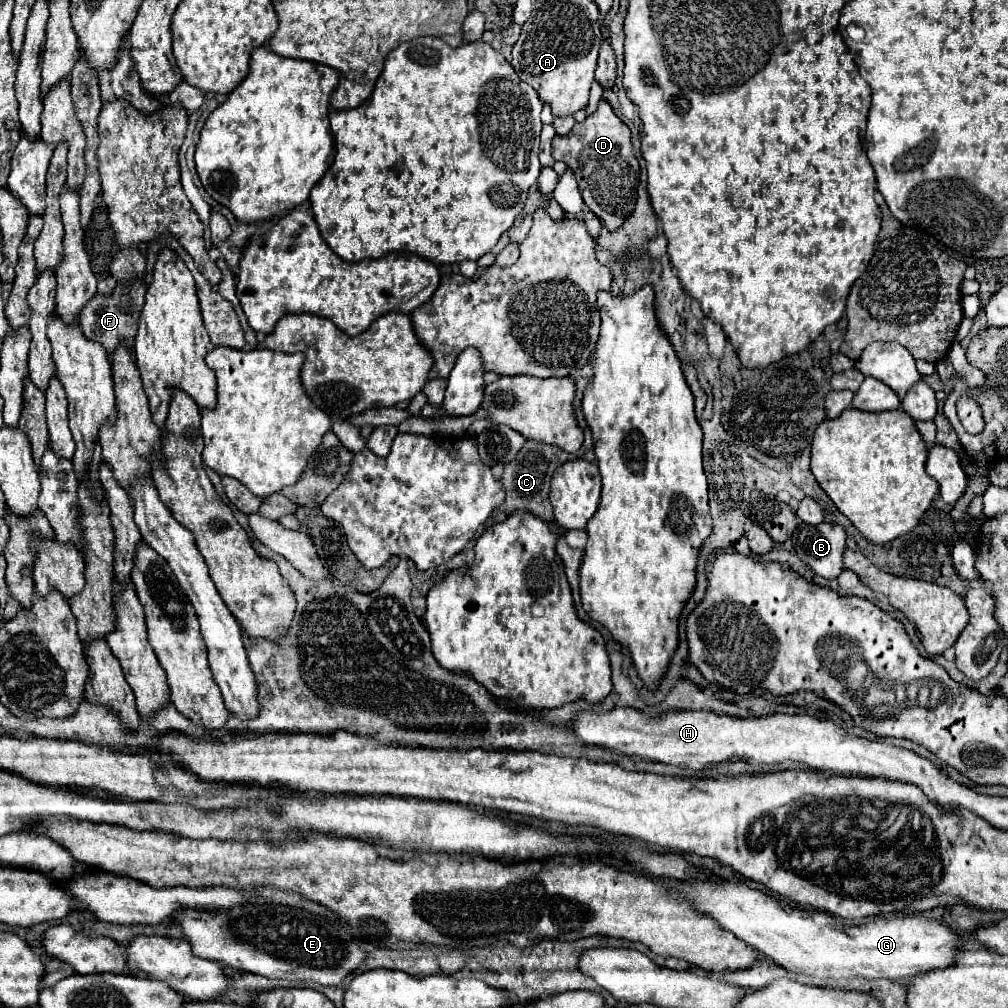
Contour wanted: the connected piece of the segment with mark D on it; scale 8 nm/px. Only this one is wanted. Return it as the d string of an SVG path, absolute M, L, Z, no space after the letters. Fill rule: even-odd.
M606 100L600 102L592 116L580 124L574 124L568 136L554 138L552 156L554 160L566 162L566 166L574 170L584 204L602 220L610 232L618 230L622 222L634 212L640 166L632 152L630 128L614 114Z

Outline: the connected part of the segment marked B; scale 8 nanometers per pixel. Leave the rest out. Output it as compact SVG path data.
M800 524L792 534L794 550L822 578L838 578L844 570L842 554L846 550L846 532L838 524Z

